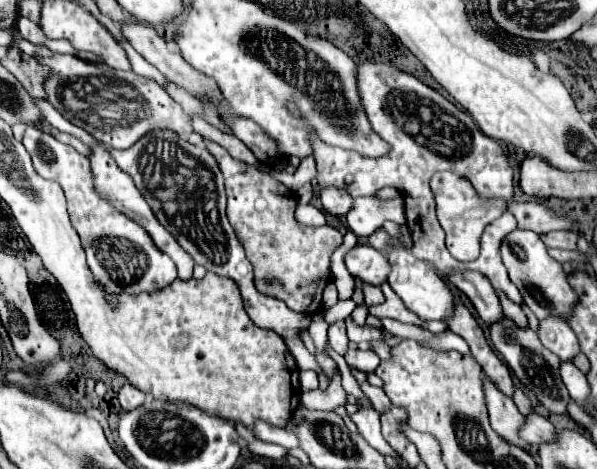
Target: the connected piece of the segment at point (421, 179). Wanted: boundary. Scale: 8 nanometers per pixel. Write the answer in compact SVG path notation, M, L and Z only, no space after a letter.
M359 64L357 66L357 90L359 90L359 96L361 96L361 104L365 108L365 114L369 118L369 124L373 128L375 134L379 134L389 146L391 146L391 152L381 156L381 158L367 158L367 156L361 156L359 152L353 152L353 150L343 150L343 148L337 148L337 146L331 146L331 144L325 144L321 140L317 140L317 134L311 130L311 144L313 144L313 156L315 156L315 162L317 162L317 180L321 186L325 184L335 184L335 186L343 186L345 180L353 180L351 186L347 186L349 194L353 198L357 196L373 196L375 192L379 192L381 188L395 188L401 192L401 196L405 198L405 208L409 212L407 216L407 224L413 232L413 254L419 258L419 260L427 260L427 262L433 262L435 268L445 274L447 270L477 270L481 272L483 276L489 278L489 282L495 286L495 288L501 288L511 300L515 300L517 304L521 304L521 294L519 290L513 286L513 282L509 280L507 276L507 270L501 262L501 256L499 256L499 246L501 246L501 240L517 228L517 220L515 216L505 210L503 216L499 216L495 222L487 224L483 236L481 236L481 254L477 260L473 262L459 262L455 260L449 250L445 248L445 232L435 216L435 204L433 204L433 192L429 188L429 180L433 174L437 172L443 172L443 170L449 170L449 172L455 172L463 178L467 178L473 188L477 190L477 194L481 198L503 198L503 200L513 200L515 192L513 192L513 168L509 164L509 158L507 154L503 152L501 144L489 136L485 136L479 126L473 122L473 118L469 116L469 112L457 108L453 102L449 102L447 98L443 98L437 90L429 88L427 84L423 84L421 80L417 80L415 76L395 68L395 66L389 66L389 64Z

